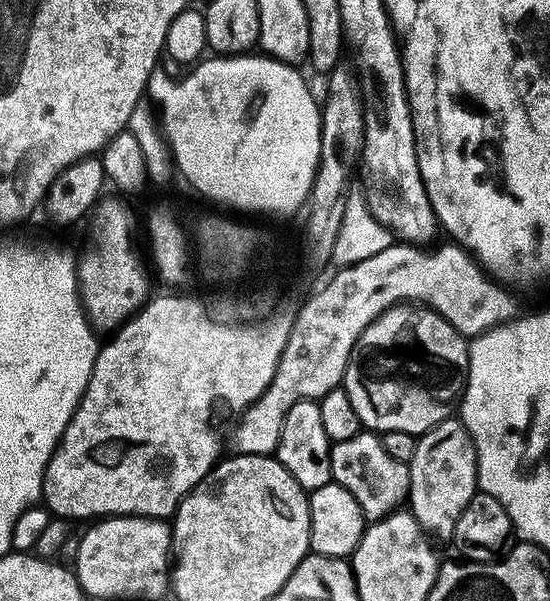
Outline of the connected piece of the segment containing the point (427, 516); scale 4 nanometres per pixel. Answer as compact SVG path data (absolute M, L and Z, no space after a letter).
M456 417L444 418L416 439L409 467L408 509L413 521L420 524L426 535L452 539L455 524L463 516L463 508L478 493L477 449L464 422Z

